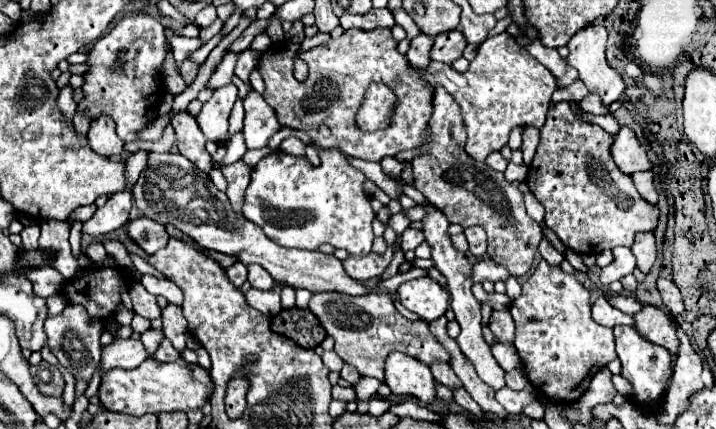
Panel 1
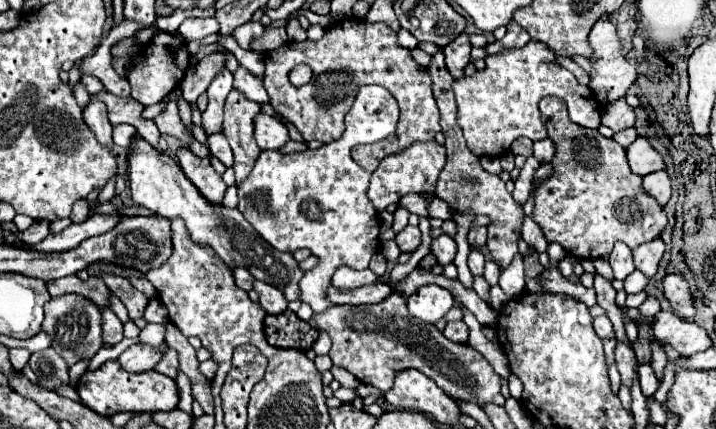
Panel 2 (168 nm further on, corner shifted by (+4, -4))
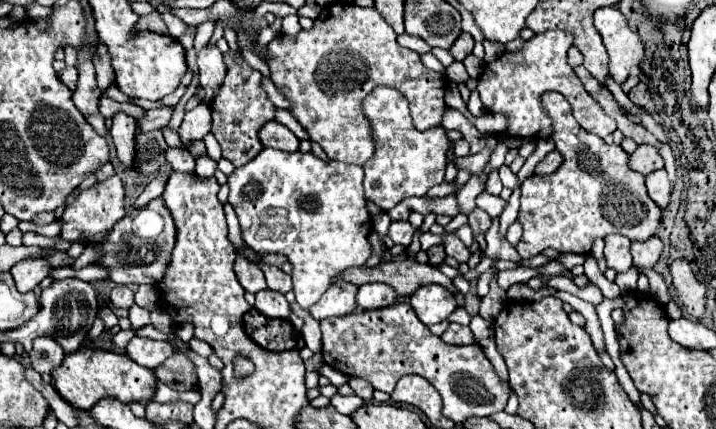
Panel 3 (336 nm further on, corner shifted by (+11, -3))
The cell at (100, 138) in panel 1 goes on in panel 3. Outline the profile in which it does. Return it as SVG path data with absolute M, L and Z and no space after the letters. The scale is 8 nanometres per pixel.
M91 60L79 62L77 64L79 70L79 78L77 78L77 88L73 92L73 102L75 106L81 110L83 116L99 112L97 104L101 98L101 92L97 88L97 80L95 80L95 68Z

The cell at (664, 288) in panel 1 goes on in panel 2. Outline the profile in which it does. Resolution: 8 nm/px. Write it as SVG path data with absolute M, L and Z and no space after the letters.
M672 273L672 275L666 275L664 281L664 297L670 301L672 305L672 311L682 317L682 319L688 319L692 317L696 311L692 307L692 293L690 293L690 287L686 283L686 279L678 273Z

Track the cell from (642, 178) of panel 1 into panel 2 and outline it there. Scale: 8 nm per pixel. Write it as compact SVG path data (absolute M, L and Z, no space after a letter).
M656 171L646 177L642 177L642 189L654 197L660 205L666 205L670 195L672 195L672 183L666 171Z

